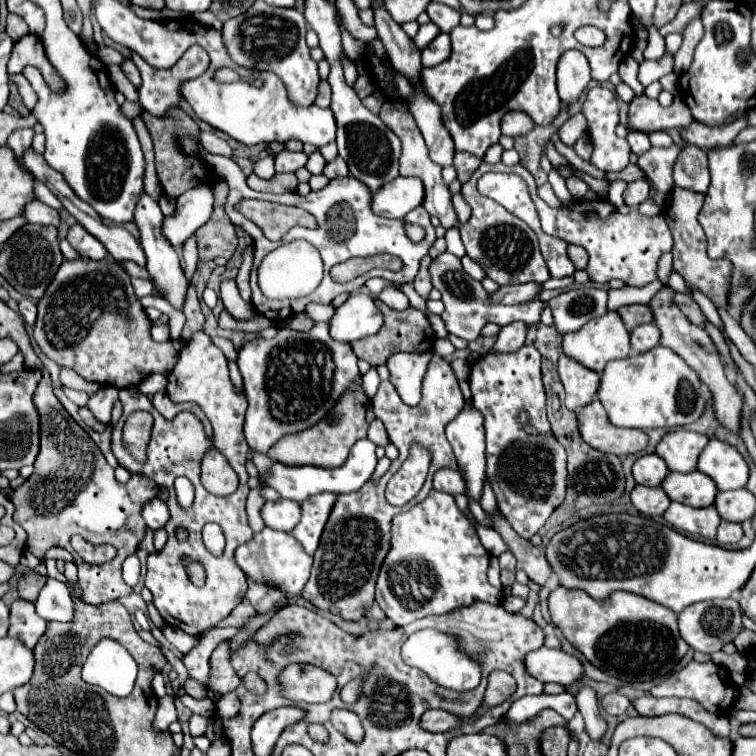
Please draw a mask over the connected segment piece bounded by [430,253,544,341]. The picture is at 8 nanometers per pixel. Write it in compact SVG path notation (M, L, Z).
M442 253L440 257L436 257L434 263L430 265L430 275L432 275L432 285L442 293L442 303L446 307L442 313L442 321L447 331L466 341L478 339L486 323L496 323L504 327L512 321L524 321L526 325L540 321L540 313L544 309L542 301L528 301L520 305L500 305L500 303L482 303L480 299L476 299L476 281L468 277L468 273L462 269L460 259L452 253Z

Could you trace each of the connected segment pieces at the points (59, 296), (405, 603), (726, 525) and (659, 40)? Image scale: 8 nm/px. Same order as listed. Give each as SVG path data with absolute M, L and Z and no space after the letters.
M104 257L100 261L92 259L64 261L56 277L44 291L44 297L40 297L38 321L32 337L40 351L52 361L56 361L60 367L74 369L86 381L96 381L118 389L128 385L140 385L140 381L150 373L168 375L174 369L176 363L174 359L178 359L176 357L178 351L170 341L166 343L152 341L150 319L146 317L142 305L138 303L138 297L134 295L130 275L112 257Z
M432 489L422 503L392 521L392 549L380 569L376 603L396 627L428 615L446 615L476 601L496 605L502 601L502 591L494 589L486 579L488 561L490 555L470 521L456 507L454 497Z
M722 521L718 527L718 543L728 547L728 545L736 545L742 539L742 525L740 523L730 523L730 521Z
M648 27L648 47L644 49L644 59L660 59L664 55L664 37L654 29Z

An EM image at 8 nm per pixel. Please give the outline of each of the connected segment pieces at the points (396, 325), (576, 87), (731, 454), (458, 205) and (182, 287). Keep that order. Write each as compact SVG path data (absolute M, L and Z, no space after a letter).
M378 301L378 307L384 313L384 325L382 325L382 329L376 335L364 337L364 339L358 339L358 341L352 343L352 349L354 349L354 353L356 353L358 359L364 359L372 367L378 367L378 365L386 363L388 357L392 357L394 353L400 353L400 351L406 351L406 353L424 353L424 351L432 349L436 337L434 337L434 331L430 327L426 315L420 309L408 307L404 311L394 311L388 305L384 305L382 301Z
M566 51L558 61L558 95L562 103L574 103L590 83L590 65L580 51Z
M710 439L706 449L700 453L698 471L712 477L720 491L746 487L750 473L748 463L738 449L720 439Z
M456 193L456 195L452 197L452 201L454 201L454 209L456 209L456 213L458 213L458 219L460 219L460 223L458 223L458 227L460 227L462 223L466 223L466 221L470 219L470 205L464 201L462 193Z
M142 193L140 201L136 205L136 211L134 211L134 223L140 229L140 243L142 243L142 249L146 253L146 259L148 259L146 269L148 269L148 273L154 279L154 287L158 287L158 291L162 291L166 295L166 299L176 309L182 309L184 307L184 299L186 299L186 291L188 291L188 279L184 277L184 271L180 267L180 261L178 261L178 255L176 255L174 247L168 245L166 237L160 233L160 223L162 221L164 221L164 215L160 211L158 201L152 199L148 193Z

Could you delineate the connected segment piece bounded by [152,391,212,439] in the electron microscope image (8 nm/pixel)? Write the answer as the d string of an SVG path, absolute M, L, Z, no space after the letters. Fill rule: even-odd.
M158 391L158 393L152 397L152 405L154 405L154 409L156 409L164 419L174 419L180 411L192 411L192 413L204 423L206 435L212 439L212 425L210 425L210 421L206 419L204 411L202 411L196 403L172 403L170 397L168 397L164 391Z

